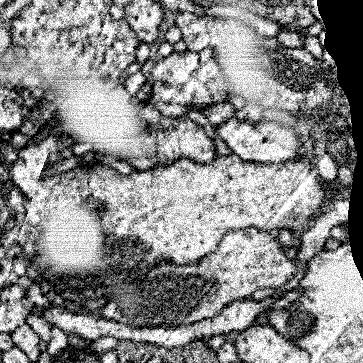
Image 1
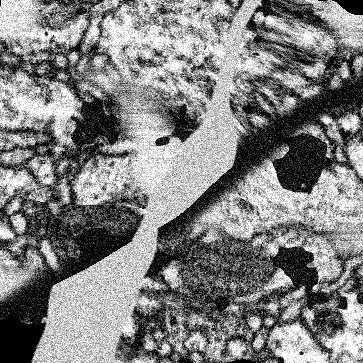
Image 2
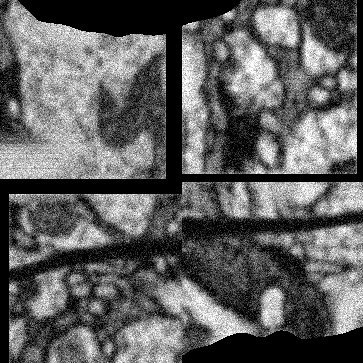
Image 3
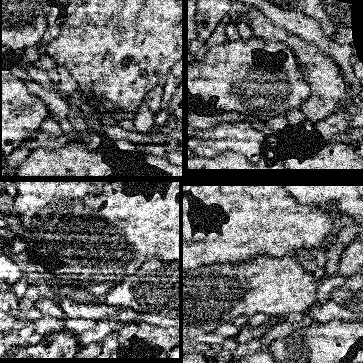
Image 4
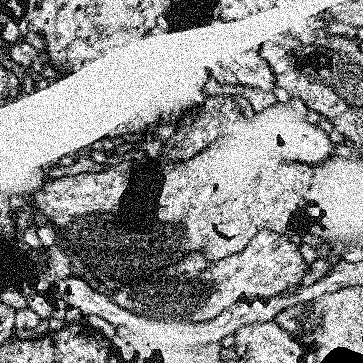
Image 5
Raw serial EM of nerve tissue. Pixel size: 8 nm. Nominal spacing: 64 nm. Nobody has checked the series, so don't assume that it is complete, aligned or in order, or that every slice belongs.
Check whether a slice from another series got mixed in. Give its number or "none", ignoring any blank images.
3

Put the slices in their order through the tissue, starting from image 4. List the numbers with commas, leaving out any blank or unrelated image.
4, 2, 1, 5

